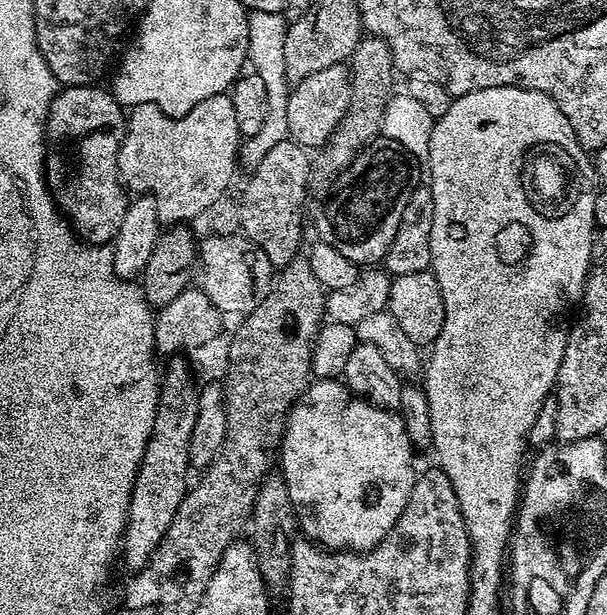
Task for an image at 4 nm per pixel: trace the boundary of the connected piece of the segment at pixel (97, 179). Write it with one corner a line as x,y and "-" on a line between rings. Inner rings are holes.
101,85
62,86
49,105
49,116
45,119
45,133
48,146
52,154
53,151
57,154
57,163
61,166
62,177
65,178
64,210
73,230
86,243
105,245
117,238
119,225
123,225
123,213
129,208
127,188
121,181
117,164
121,139
125,136
127,115
122,104
113,96
112,90
105,88
104,91
97,86

